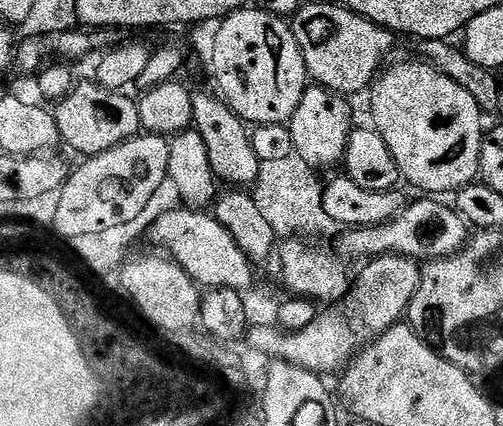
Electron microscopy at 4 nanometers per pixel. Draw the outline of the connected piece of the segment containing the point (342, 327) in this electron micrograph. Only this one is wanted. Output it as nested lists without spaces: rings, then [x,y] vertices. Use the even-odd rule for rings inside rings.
[[[384,254],[362,266],[365,267],[358,278],[356,275],[352,279],[348,294],[332,308],[326,309],[329,310],[326,314],[325,311],[318,313],[316,320],[307,324],[307,328],[290,336],[273,324],[254,325],[247,334],[248,345],[265,354],[269,360],[291,362],[322,376],[344,371],[366,346],[406,317],[421,279],[421,266],[414,259],[398,254]]]

